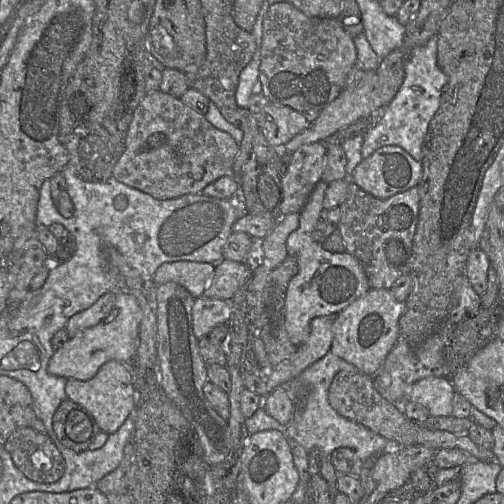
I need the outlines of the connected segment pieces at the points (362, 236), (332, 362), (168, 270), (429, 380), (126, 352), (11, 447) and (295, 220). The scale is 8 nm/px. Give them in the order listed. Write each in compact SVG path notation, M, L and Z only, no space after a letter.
M350 181L344 199L338 205L340 219L337 230L343 239L346 252L362 265L371 289L390 289L400 276L410 273L410 255L419 213L419 190L412 187L386 199L378 199Z
M329 351L296 378L299 379L299 383L307 386L308 394L302 402L296 402L295 413L284 431L285 435L299 443L306 451L319 450L330 456L335 449L346 447L353 449L362 460L370 460L385 452L394 452L403 447L396 442L390 442L386 437L364 425L341 416L332 408L328 391L334 376L340 371L357 372L358 370L353 364Z
M176 261L163 263L156 270L153 281L156 285L175 282L184 287L194 298L203 296L215 265L194 261Z
M427 377L411 389L408 400L427 407L431 416L451 416L455 389L446 377Z
M118 292L110 312L97 325L82 330L69 338L51 356L47 371L66 379L89 380L109 360L131 364L138 345L141 308L134 296Z
M16 429L4 443L15 466L30 480L54 483L65 472L64 458L46 432Z
M299 212L284 215L273 227L271 232L261 240L264 264L273 270L288 256L286 240L299 226Z

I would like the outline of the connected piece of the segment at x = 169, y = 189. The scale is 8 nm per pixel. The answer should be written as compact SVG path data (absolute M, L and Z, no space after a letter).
M157 90L147 93L135 109L125 150L113 168L113 177L157 200L169 200L201 193L207 185L230 174L238 153L239 144L228 133L214 127L203 114L184 104L180 98Z

